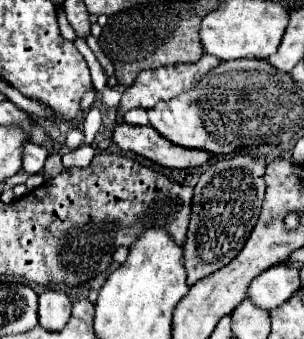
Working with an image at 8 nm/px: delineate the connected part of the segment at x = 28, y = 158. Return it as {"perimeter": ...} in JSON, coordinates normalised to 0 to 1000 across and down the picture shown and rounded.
{"perimeter":[[[79,419],[72,425],[72,496],[92,507],[92,513],[125,513],[145,490],[145,472],[158,460],[158,442],[138,437],[138,431],[118,431],[105,419]]]}

